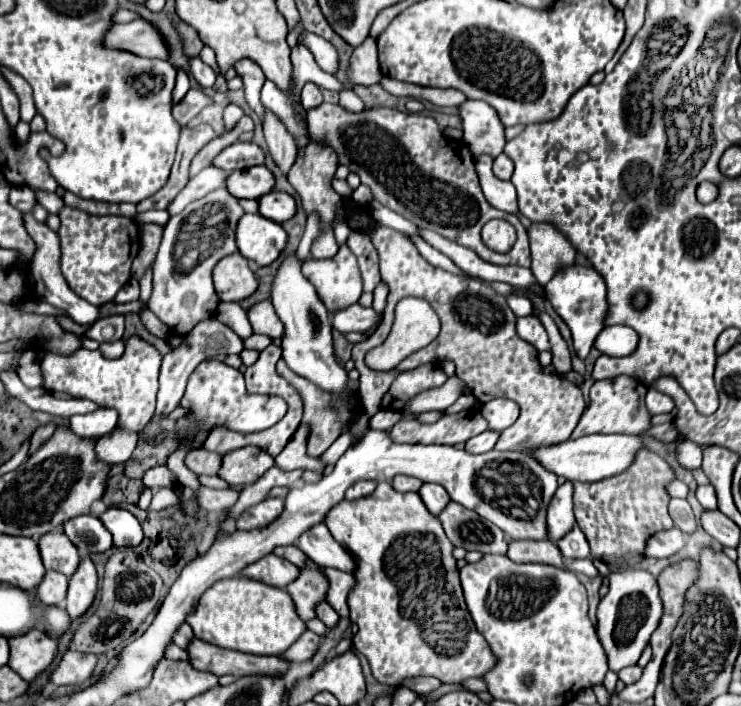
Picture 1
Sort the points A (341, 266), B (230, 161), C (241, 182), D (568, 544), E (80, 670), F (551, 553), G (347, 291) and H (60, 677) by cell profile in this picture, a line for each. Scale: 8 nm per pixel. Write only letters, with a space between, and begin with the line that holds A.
A G
B
C
D
E H
F

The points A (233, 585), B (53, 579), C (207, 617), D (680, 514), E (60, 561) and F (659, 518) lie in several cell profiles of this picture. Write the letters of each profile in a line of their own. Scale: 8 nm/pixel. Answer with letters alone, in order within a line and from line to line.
A C
B
D
E
F

